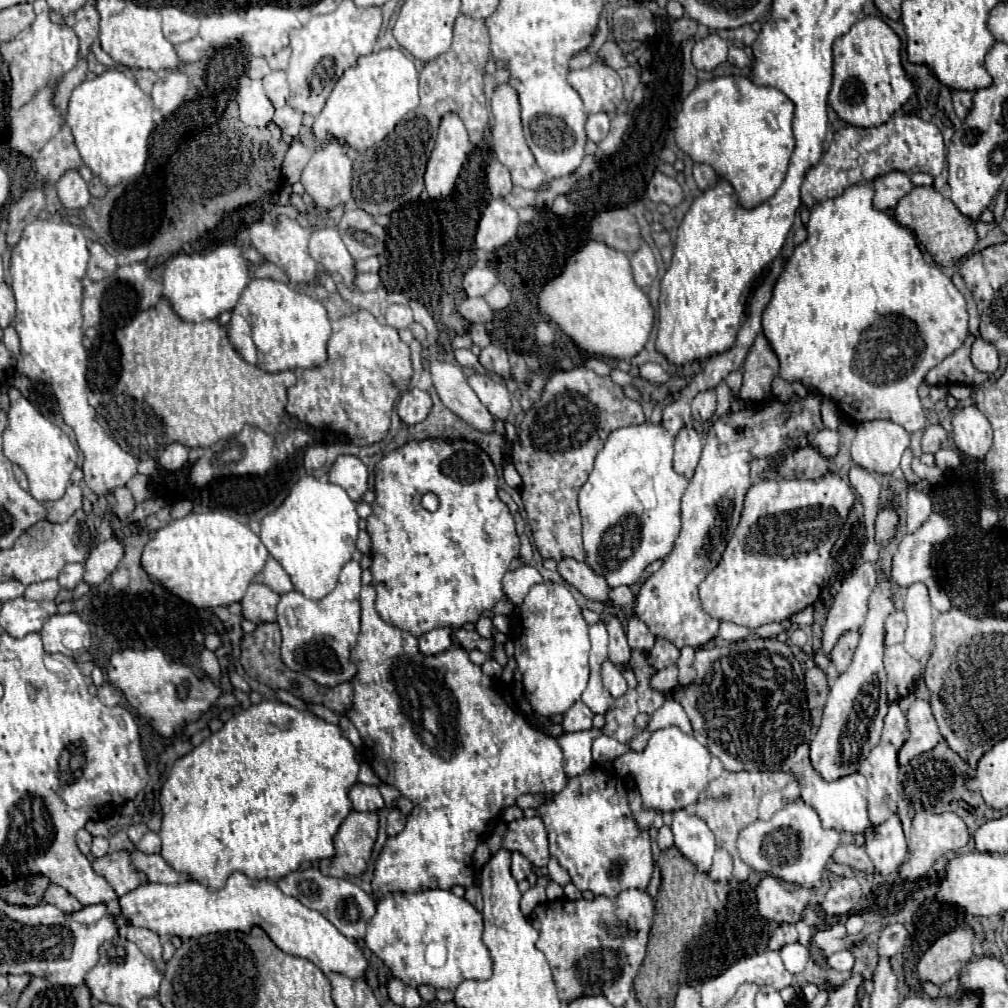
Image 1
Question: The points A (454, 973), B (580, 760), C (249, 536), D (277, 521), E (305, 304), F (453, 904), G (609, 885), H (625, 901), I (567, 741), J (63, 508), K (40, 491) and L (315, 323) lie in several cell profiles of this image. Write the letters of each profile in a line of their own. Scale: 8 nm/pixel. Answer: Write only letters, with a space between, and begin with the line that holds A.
A F
B I
C
D
E L
G
H
J
K

